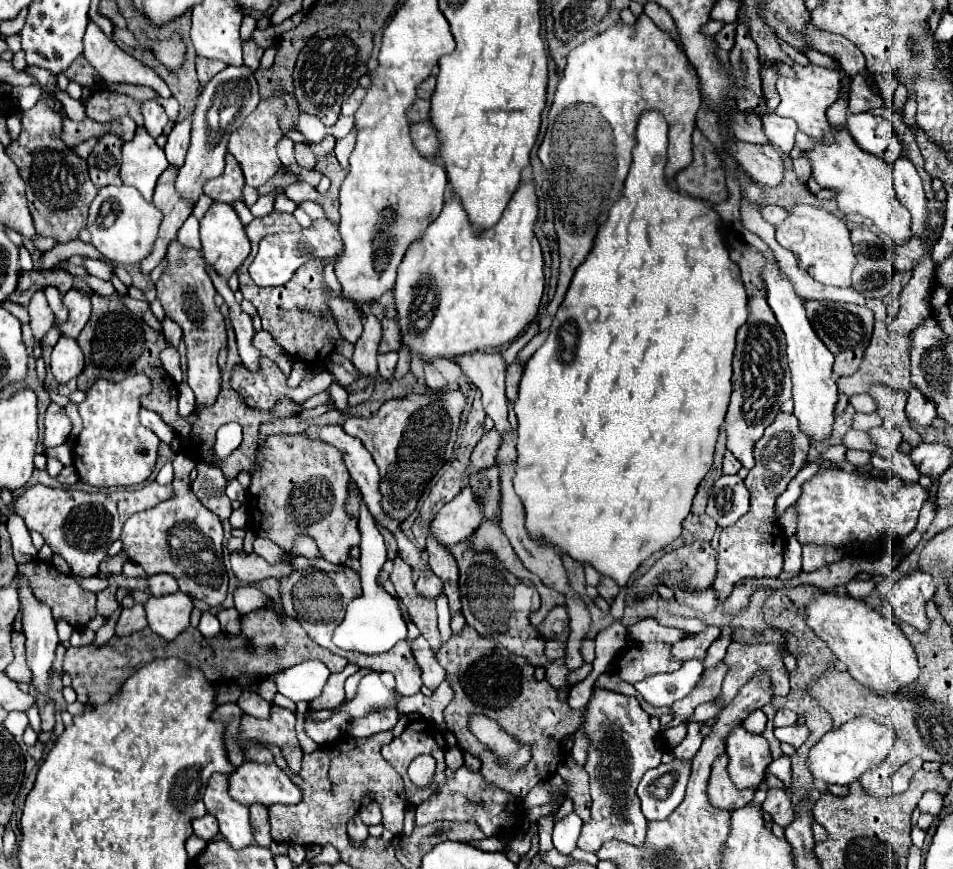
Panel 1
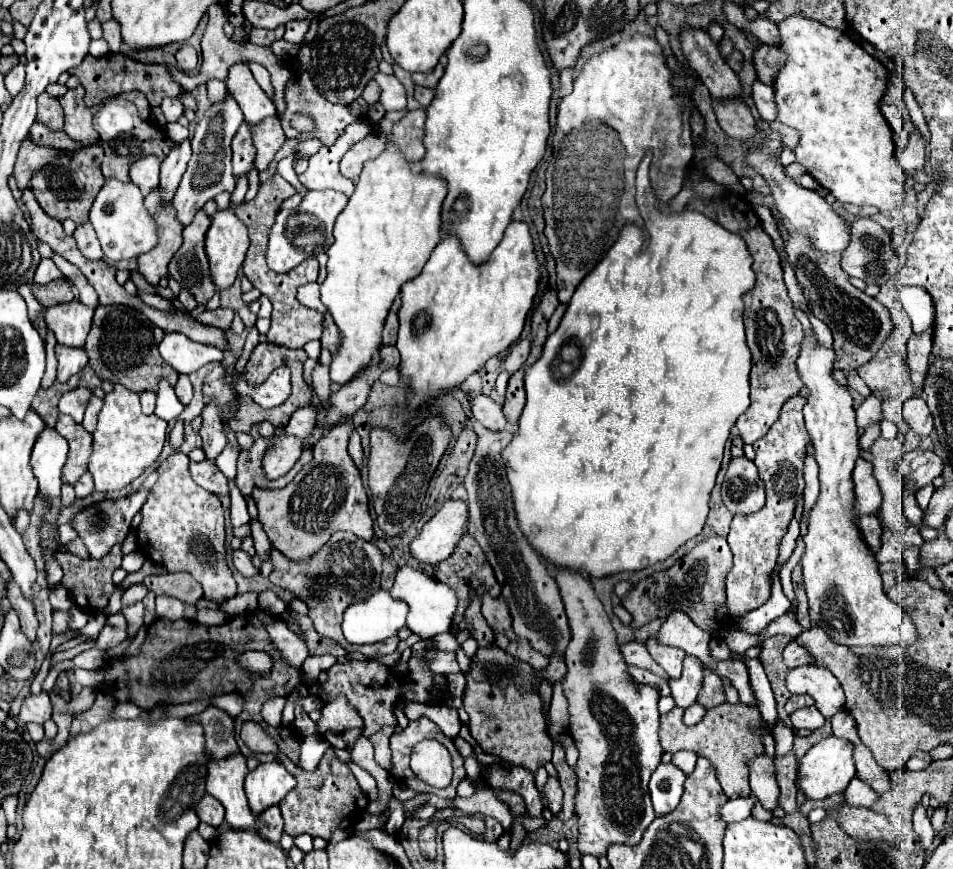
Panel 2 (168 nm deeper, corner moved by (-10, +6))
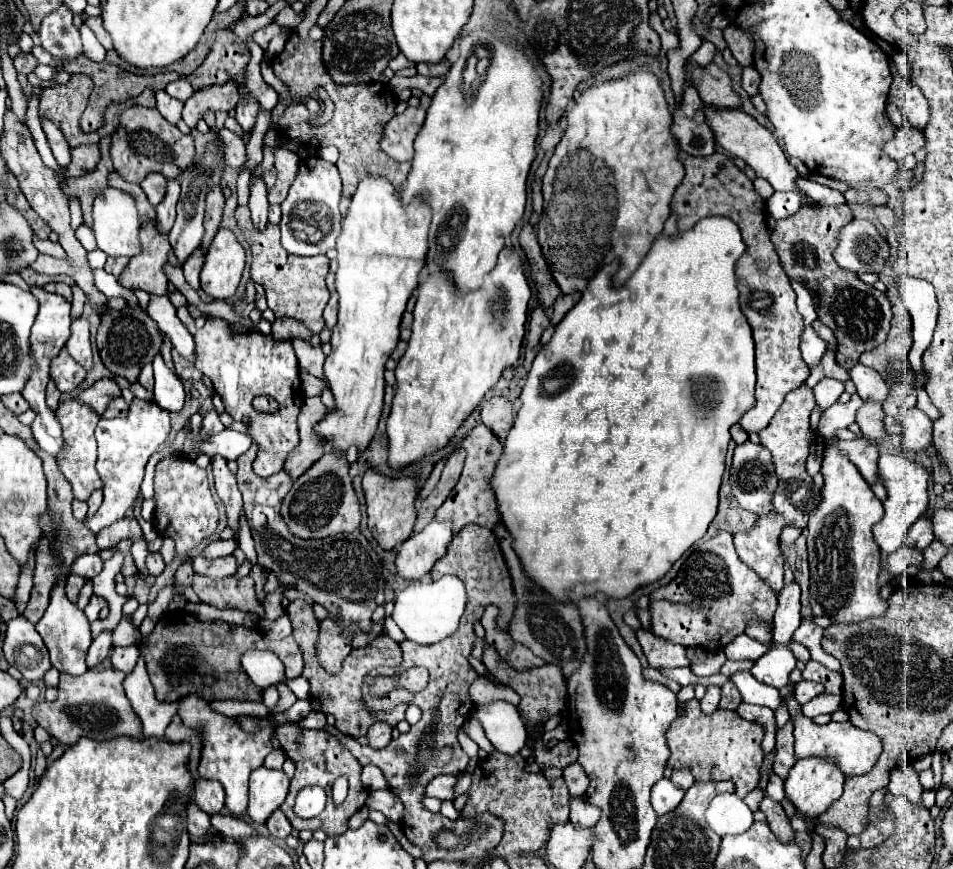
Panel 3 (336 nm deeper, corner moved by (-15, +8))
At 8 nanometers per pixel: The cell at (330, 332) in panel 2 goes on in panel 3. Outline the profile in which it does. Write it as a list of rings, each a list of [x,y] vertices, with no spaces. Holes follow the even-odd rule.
[[[333,292],[331,298],[329,298],[329,304],[327,304],[325,312],[323,312],[323,318],[325,318],[325,326],[327,326],[329,330],[333,330],[335,322],[337,322],[337,294],[335,294],[335,292]]]

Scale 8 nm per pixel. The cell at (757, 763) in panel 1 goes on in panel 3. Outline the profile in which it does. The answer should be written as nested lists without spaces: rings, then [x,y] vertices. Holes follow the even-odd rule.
[[[765,794],[765,798],[761,800],[759,808],[767,814],[767,824],[779,836],[781,842],[789,842],[795,836],[795,832],[791,830],[789,818],[787,818],[787,814],[783,810],[783,806],[779,802],[775,802],[773,798],[769,798],[769,794]]]

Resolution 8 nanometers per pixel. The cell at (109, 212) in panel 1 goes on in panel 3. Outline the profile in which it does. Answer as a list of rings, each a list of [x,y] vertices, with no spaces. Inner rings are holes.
[[[105,188],[93,204],[93,232],[97,238],[97,246],[107,256],[135,256],[139,254],[139,232],[141,232],[141,218],[135,206],[133,194],[127,194],[125,190]]]

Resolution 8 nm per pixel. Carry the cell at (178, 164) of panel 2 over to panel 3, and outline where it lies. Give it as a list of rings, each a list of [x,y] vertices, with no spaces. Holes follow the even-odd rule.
[[[179,178],[167,180],[165,198],[155,208],[157,210],[157,228],[159,228],[159,232],[165,232],[167,234],[171,230],[171,226],[175,222],[175,206],[177,206],[177,200],[179,200],[179,192],[181,192]]]

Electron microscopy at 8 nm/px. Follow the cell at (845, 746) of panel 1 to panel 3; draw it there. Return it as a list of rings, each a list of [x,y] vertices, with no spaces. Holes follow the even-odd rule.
[[[813,756],[813,758],[805,758],[805,760],[797,760],[797,764],[791,768],[787,780],[785,780],[785,796],[795,804],[795,808],[807,816],[819,816],[823,814],[831,802],[835,802],[841,794],[843,794],[843,784],[845,784],[845,774],[843,770],[839,770],[839,766],[835,766],[835,762],[821,758],[821,756]]]

